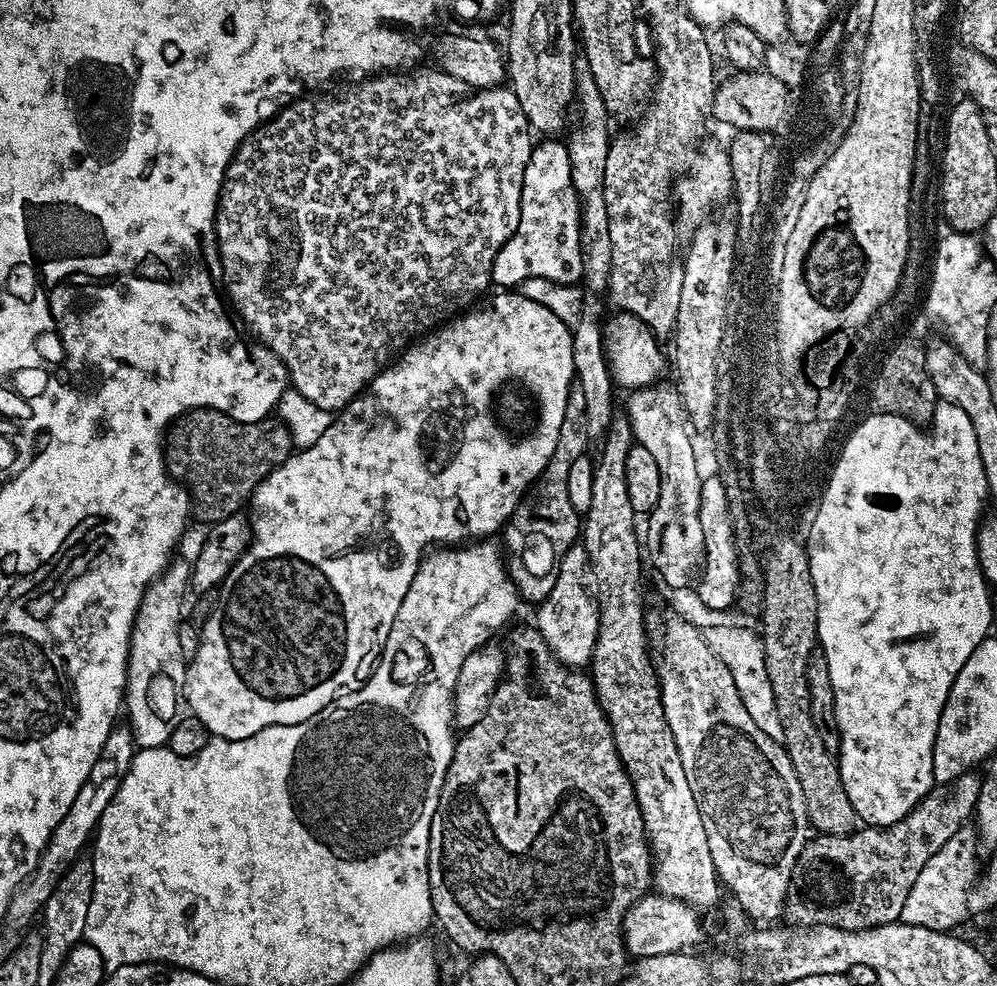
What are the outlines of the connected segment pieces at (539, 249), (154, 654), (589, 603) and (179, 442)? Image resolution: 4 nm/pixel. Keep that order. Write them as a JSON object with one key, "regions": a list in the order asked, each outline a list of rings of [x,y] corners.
{"regions":[[[[544,138],[533,147],[526,174],[522,178],[522,202],[518,226],[512,237],[498,250],[492,263],[491,283],[504,290],[512,290],[524,280],[544,278],[551,284],[575,285],[583,274],[583,250],[580,245],[580,200],[571,182],[568,145],[556,138]]],[[[173,559],[165,568],[162,575],[154,583],[148,585],[136,611],[136,621],[132,628],[132,641],[128,644],[128,681],[124,684],[123,707],[128,712],[127,727],[132,730],[132,738],[136,741],[137,749],[163,748],[168,743],[170,734],[174,734],[174,726],[186,715],[184,699],[184,674],[186,661],[178,642],[179,624],[182,621],[180,611],[185,611],[184,595],[190,592],[190,564],[186,559]]],[[[577,542],[568,547],[564,557],[560,559],[555,574],[554,590],[550,590],[546,599],[539,601],[537,608],[540,609],[536,612],[534,624],[540,629],[542,638],[546,638],[546,646],[550,646],[553,654],[566,667],[580,670],[592,663],[600,625],[600,602],[596,595],[596,579],[583,543]]],[[[194,408],[191,412],[176,417],[169,427],[164,441],[164,465],[171,472],[172,479],[186,489],[195,519],[197,516],[198,519],[205,520],[205,525],[211,526],[222,518],[230,518],[230,514],[241,511],[249,503],[253,490],[275,470],[277,464],[286,462],[293,452],[290,430],[279,418],[242,422],[213,408]]]]}

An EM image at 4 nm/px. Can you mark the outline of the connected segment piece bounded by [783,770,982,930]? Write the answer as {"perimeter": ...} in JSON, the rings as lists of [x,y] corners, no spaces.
{"perimeter":[[[973,770],[954,778],[954,782],[936,784],[932,791],[918,801],[898,822],[885,828],[871,826],[857,827],[849,836],[826,836],[816,834],[804,845],[802,854],[796,860],[788,896],[784,900],[783,915],[792,926],[829,924],[842,930],[873,928],[879,924],[894,924],[900,919],[900,911],[910,894],[928,859],[946,845],[960,827],[973,819],[980,793],[979,771]]]}

